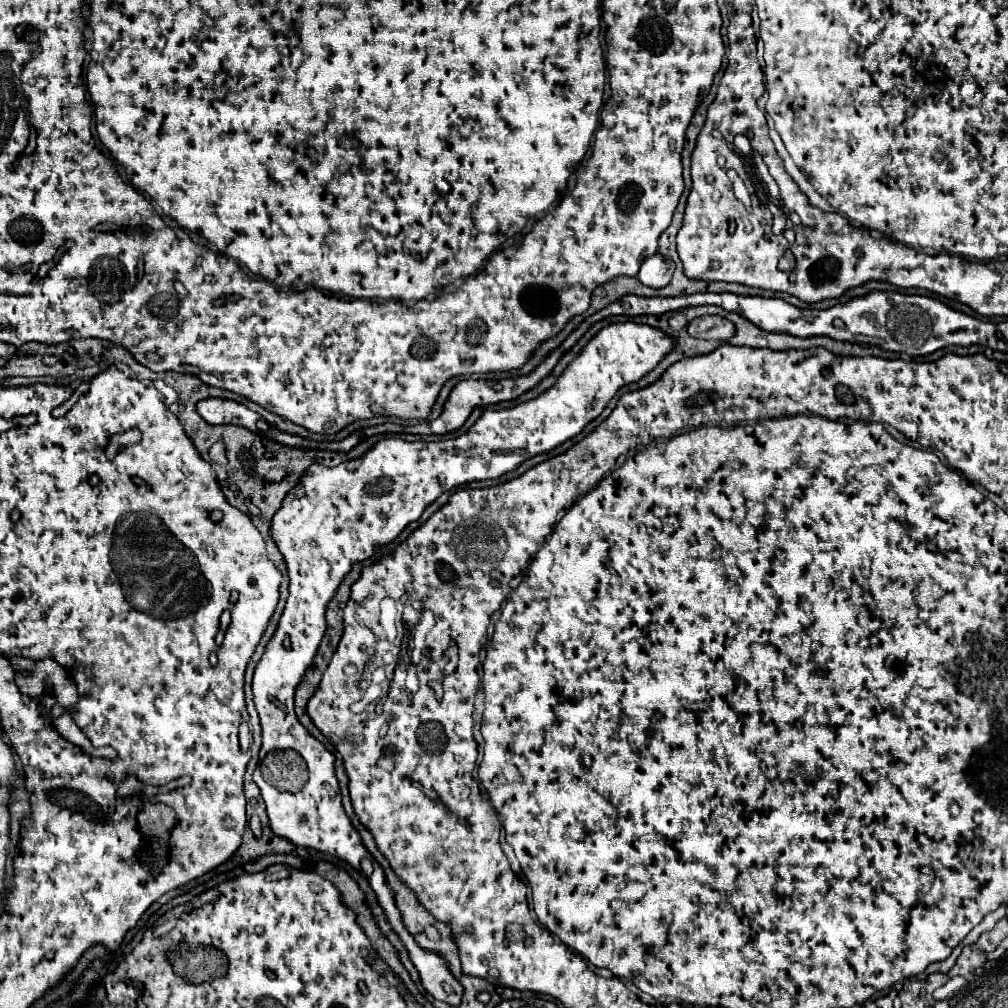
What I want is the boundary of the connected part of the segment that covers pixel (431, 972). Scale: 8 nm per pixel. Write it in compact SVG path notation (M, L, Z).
M378 895L378 901L386 911L392 929L398 933L400 941L406 945L410 959L414 961L426 991L438 1001L444 1001L454 1007L460 1005L462 985L454 979L454 975L450 973L450 967L446 967L446 959L442 959L442 955L434 951L424 951L414 943L414 937L410 935L410 931L402 927L402 915L398 915L398 909L394 907L394 895Z

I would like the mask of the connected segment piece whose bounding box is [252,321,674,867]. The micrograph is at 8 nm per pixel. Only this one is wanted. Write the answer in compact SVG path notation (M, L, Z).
M630 321L612 323L588 343L588 347L568 365L558 383L546 393L542 393L538 399L520 403L512 409L484 411L484 415L470 427L468 433L450 441L408 443L404 439L392 437L378 441L364 457L340 463L338 467L312 465L308 469L308 475L304 475L302 483L288 493L282 507L272 519L272 537L288 565L290 595L284 613L278 621L278 629L274 637L266 643L264 655L260 657L252 679L254 705L262 725L262 749L258 767L254 771L254 783L260 787L260 793L268 809L270 827L278 837L286 837L294 845L312 847L328 855L334 855L350 863L352 867L360 867L360 859L370 857L368 849L360 839L360 833L344 813L342 793L334 769L334 753L330 753L318 739L314 739L294 713L294 691L304 671L310 667L314 653L324 637L326 607L334 597L336 587L350 571L350 565L372 557L378 545L386 545L392 539L396 539L402 533L402 529L408 523L418 521L422 511L444 491L450 491L452 487L470 481L498 479L500 475L514 471L526 459L546 453L556 445L576 437L592 419L596 419L604 411L606 403L616 395L616 391L622 385L642 379L660 363L664 355L672 351L672 345L674 341L664 331L654 329L650 325L638 325Z

